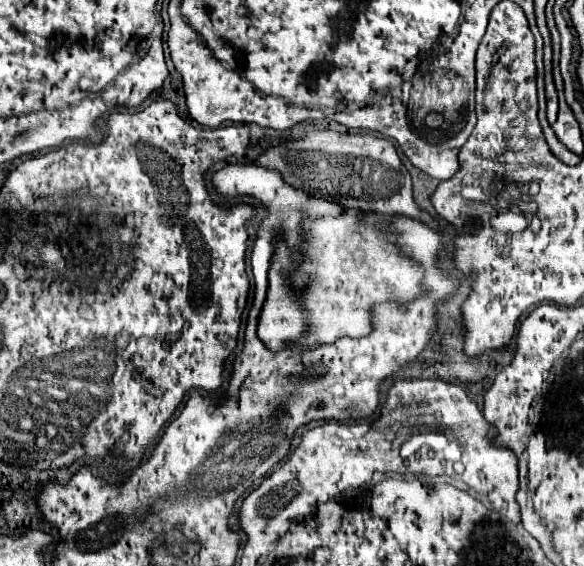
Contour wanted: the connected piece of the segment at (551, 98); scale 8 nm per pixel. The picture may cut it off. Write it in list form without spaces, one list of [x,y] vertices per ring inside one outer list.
[[[544,61],[546,65],[546,105],[548,105],[548,121],[550,125],[556,121],[558,115],[558,97],[552,81],[552,61]]]

